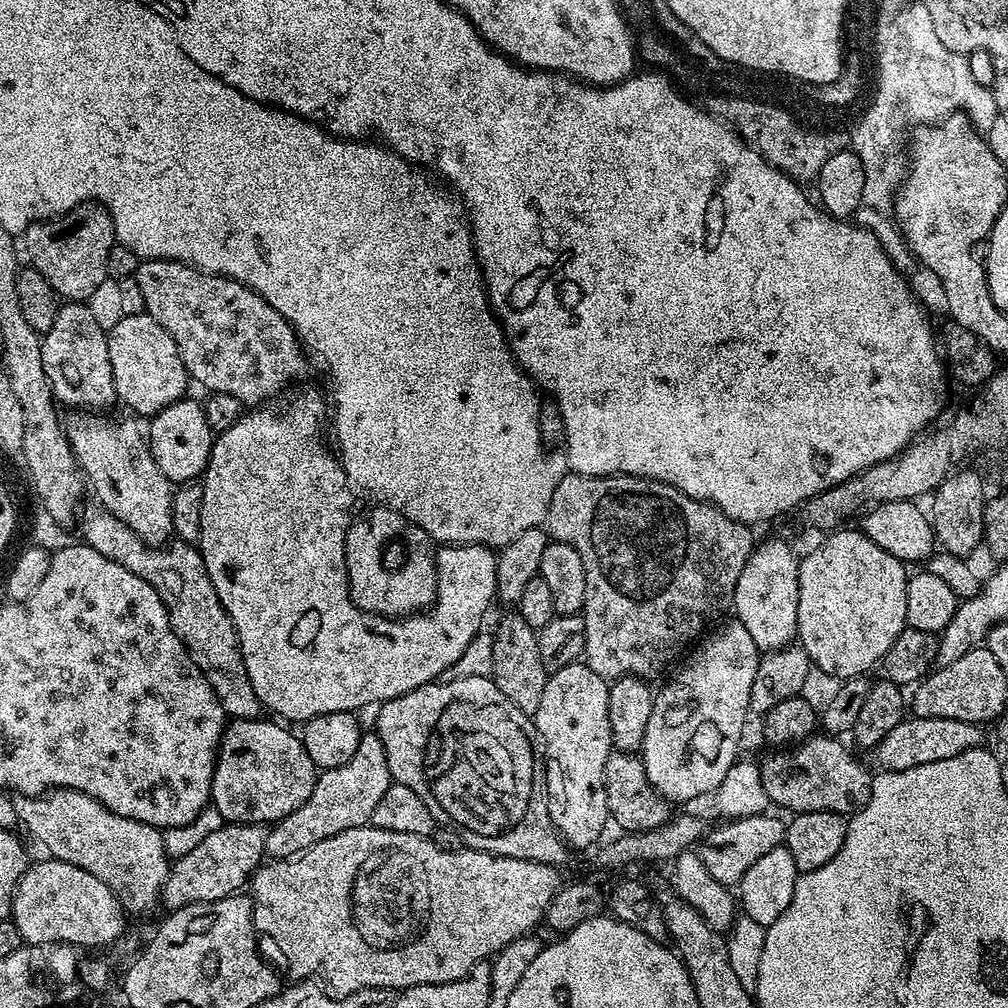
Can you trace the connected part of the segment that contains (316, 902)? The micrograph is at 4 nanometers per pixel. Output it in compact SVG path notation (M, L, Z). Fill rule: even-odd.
M371 826L342 830L310 846L305 852L291 859L269 859L261 863L260 867L252 873L250 881L252 926L261 937L269 936L276 943L276 948L284 955L289 970L296 975L293 977L319 978L333 993L340 996L348 996L363 988L403 990L423 984L445 984L465 979L477 964L485 963L503 948L510 946L510 942L529 935L533 931L532 927L545 919L547 907L562 887L560 871L561 869L555 864L539 864L522 858L495 856L489 852L478 852L475 848L467 846L457 852L442 850L427 836L398 834L394 830L378 830Z

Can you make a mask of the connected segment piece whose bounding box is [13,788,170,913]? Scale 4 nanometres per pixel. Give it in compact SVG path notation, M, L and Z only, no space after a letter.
M73 788L49 789L39 796L17 795L13 799L17 821L28 830L29 834L42 846L49 857L55 860L70 862L70 866L78 866L86 870L86 874L94 874L98 882L106 882L110 890L129 913L144 912L152 908L162 896L164 883L170 871L170 855L164 843L161 829L136 819L122 818L106 810L104 804Z

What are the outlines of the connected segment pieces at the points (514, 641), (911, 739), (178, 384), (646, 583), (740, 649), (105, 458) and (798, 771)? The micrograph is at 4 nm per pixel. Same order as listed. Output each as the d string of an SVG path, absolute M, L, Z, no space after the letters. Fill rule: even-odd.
M508 610L500 620L500 625L494 628L492 637L492 649L494 650L494 662L492 663L492 674L490 679L496 683L498 690L518 706L527 716L535 717L538 710L538 702L542 702L542 690L546 690L550 672L544 667L542 654L538 654L538 638L536 637L537 629L526 626L526 618L522 618L518 610Z
M912 714L898 722L898 726L882 738L882 742L867 749L867 763L880 772L897 772L910 770L914 766L926 766L926 762L942 762L942 758L954 758L966 750L985 747L989 743L988 736L980 728L983 727L971 720Z
M150 315L120 316L113 328L107 329L110 366L119 403L125 404L137 417L151 418L175 400L185 399L190 377L178 354L174 338Z
M569 471L562 478L562 482L554 486L554 498L550 498L548 507L546 531L552 540L561 540L563 544L574 546L574 550L578 550L578 555L582 557L582 567L586 569L586 598L582 609L586 626L586 646L582 660L590 666L590 670L594 670L594 674L609 682L620 676L639 676L645 682L652 682L655 676L662 675L688 647L691 649L705 635L704 627L712 623L715 625L721 619L719 616L732 608L739 575L742 574L754 547L753 529L749 525L730 518L715 504L690 498L682 494L682 490L663 484L661 480L641 480L638 476L582 476L574 471Z
M739 622L731 623L721 623L715 629L717 632L712 637L709 635L695 649L695 652L697 651L696 657L661 692L657 691L655 693L654 710L650 714L650 722L646 722L646 738L642 745L642 763L645 766L646 778L649 779L652 787L669 802L676 802L676 800L696 800L699 796L704 796L704 798L711 797L712 791L718 786L718 782L722 782L722 778L726 778L726 770L730 770L730 766L735 764L738 759L736 751L740 748L740 735L744 732L744 719L750 716L750 709L748 707L748 703L750 702L750 686L754 686L754 674L758 674L758 662L760 661L762 651L754 644L753 638L750 638L750 633L744 625Z
M102 414L73 416L76 417L66 424L68 441L90 485L91 495L93 492L100 499L99 507L126 522L142 542L153 546L169 543L174 536L170 518L174 485L158 470L141 425L139 428L135 419L106 420Z
M813 734L802 744L795 745L791 750L772 750L765 760L759 761L760 773L762 774L762 786L766 790L769 801L773 805L781 804L789 808L789 813L798 812L839 812L851 814L857 812L870 798L872 789L873 773L863 763L852 757L852 752L843 744L843 739L832 734Z

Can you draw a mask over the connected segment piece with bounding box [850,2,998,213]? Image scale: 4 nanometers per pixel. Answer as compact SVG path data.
M919 2L912 4L905 3L897 11L894 17L894 30L892 45L885 47L881 54L883 85L878 86L879 103L872 107L870 115L863 122L863 127L855 131L851 141L851 151L862 158L862 170L866 173L866 182L862 185L863 207L873 208L876 212L891 213L896 199L896 189L900 187L906 175L906 132L904 127L911 126L931 126L939 121L947 120L949 116L963 113L967 116L972 127L981 134L986 134L990 126L994 126L998 115L996 99L991 88L981 86L980 83L970 74L967 55L946 50L942 46L938 34L934 31L934 21L932 21L930 10L922 6Z

